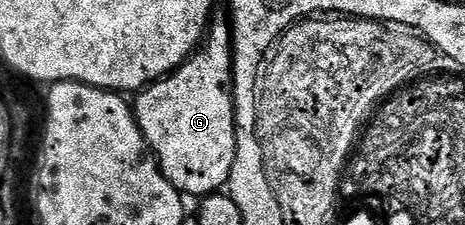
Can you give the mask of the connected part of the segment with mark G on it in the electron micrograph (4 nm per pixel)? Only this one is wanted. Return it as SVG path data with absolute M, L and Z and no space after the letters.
M225 16L213 18L212 24L207 28L206 36L201 45L195 49L194 54L187 59L186 62L175 69L173 73L169 73L167 77L163 77L161 81L155 81L154 84L146 86L133 98L132 108L134 117L138 120L140 131L144 135L144 139L150 145L150 149L154 153L154 158L158 160L158 167L168 180L178 188L178 192L183 195L191 193L195 199L201 199L207 195L213 195L227 188L230 180L230 172L232 171L232 159L236 159L236 127L234 126L234 36L231 26L228 24Z

